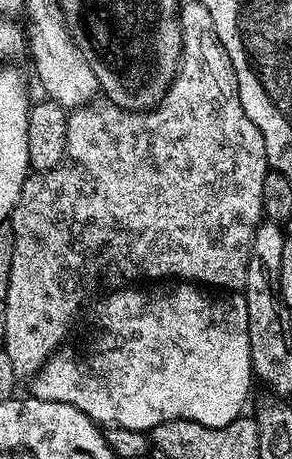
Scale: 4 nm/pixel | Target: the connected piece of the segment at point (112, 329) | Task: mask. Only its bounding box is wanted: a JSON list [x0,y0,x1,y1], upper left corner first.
[31,281,255,432]

